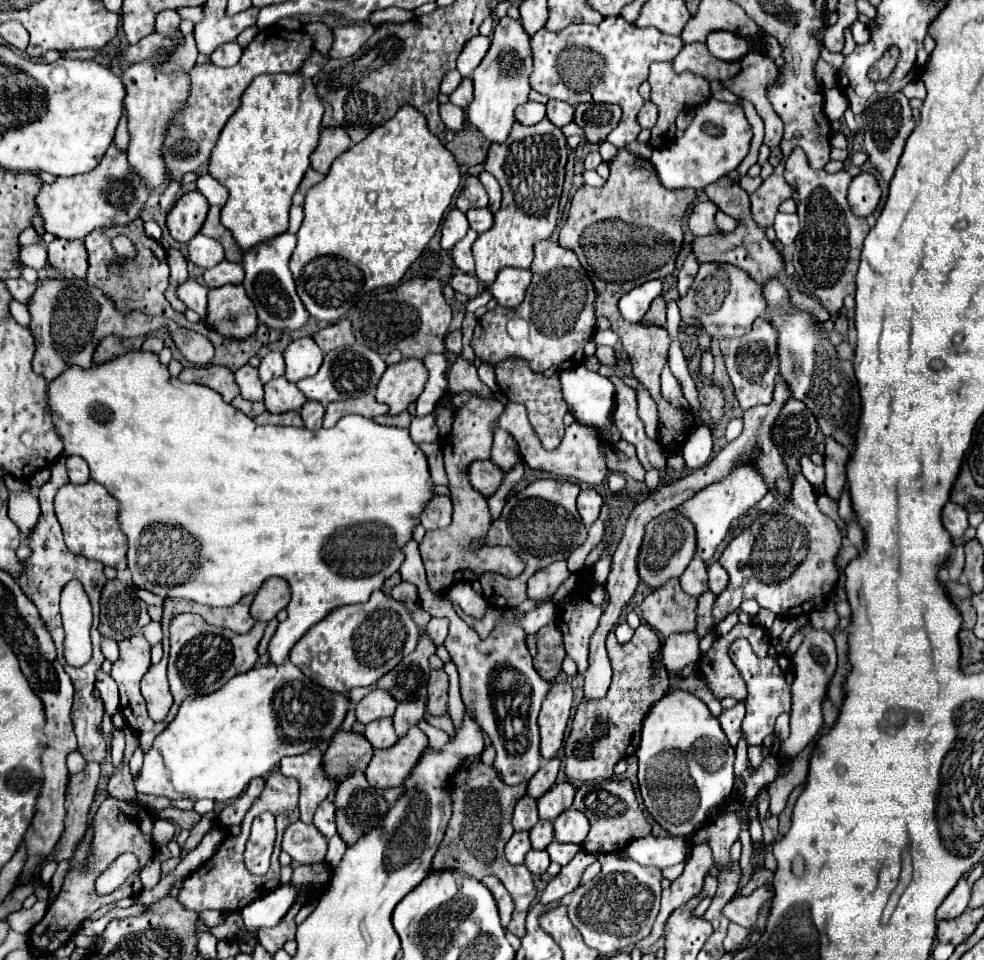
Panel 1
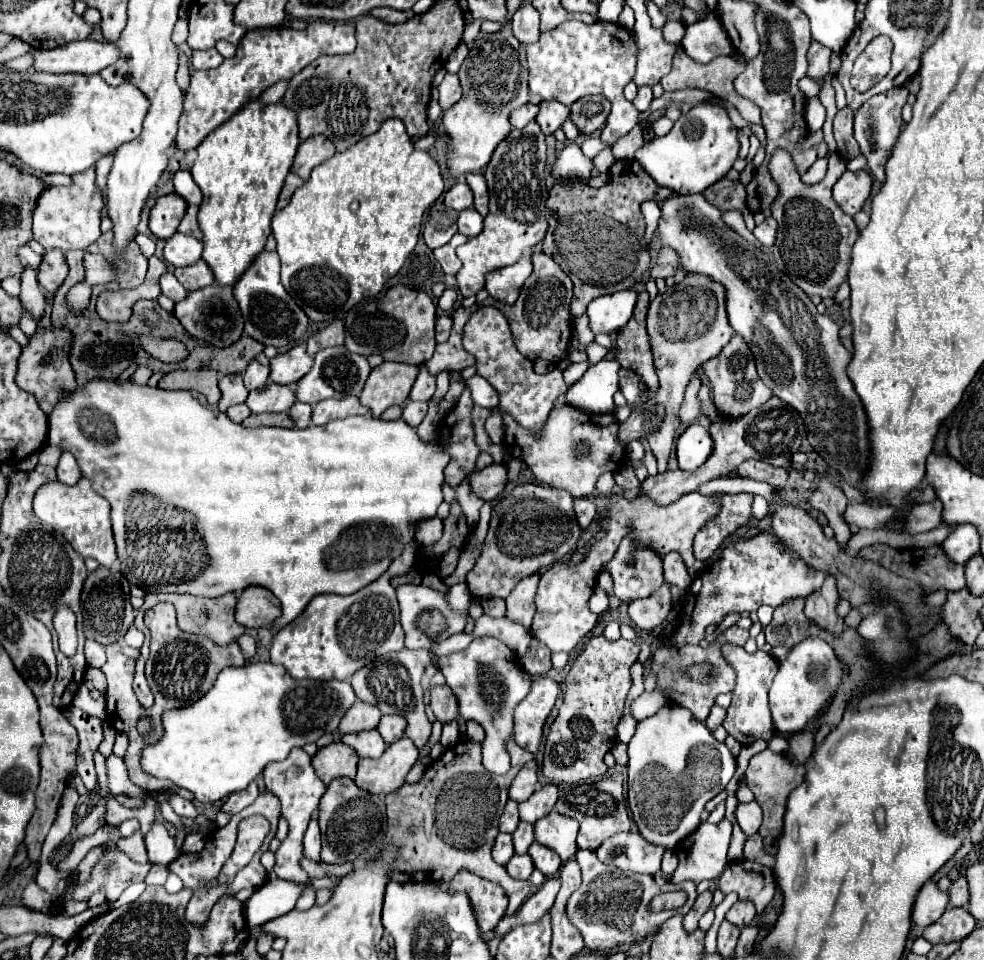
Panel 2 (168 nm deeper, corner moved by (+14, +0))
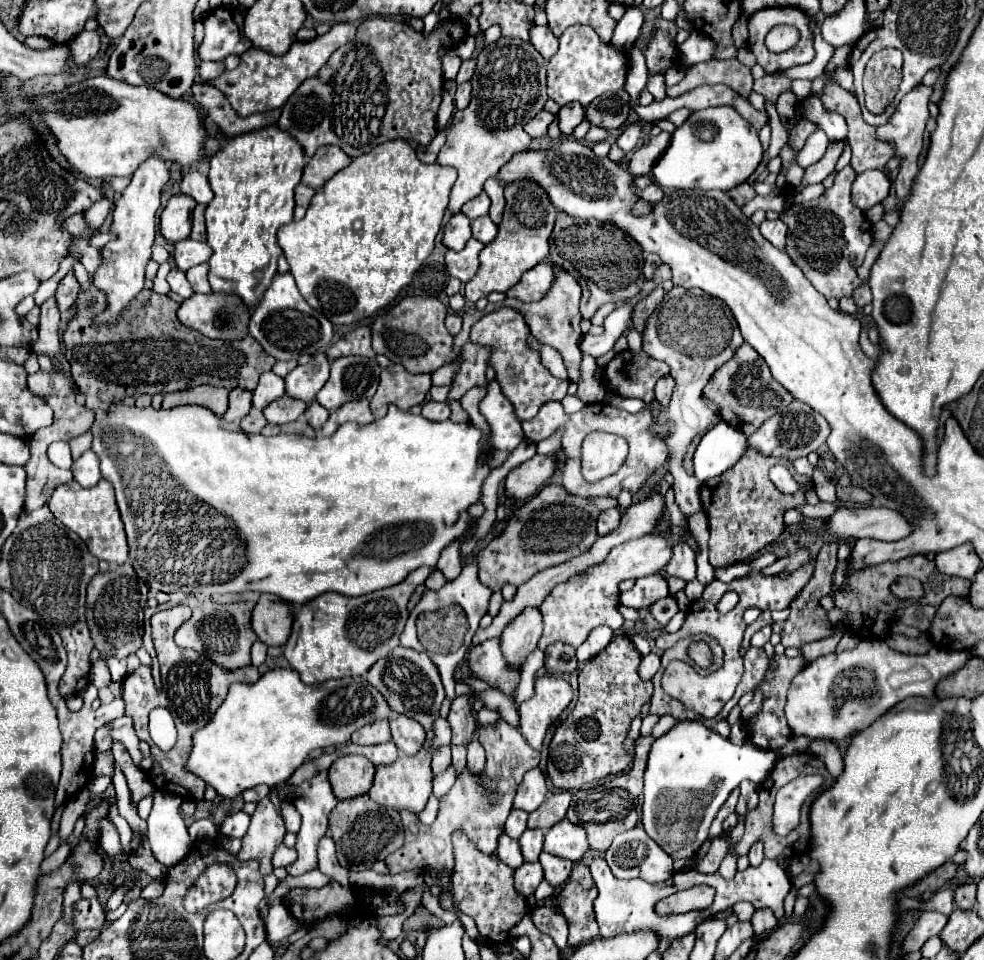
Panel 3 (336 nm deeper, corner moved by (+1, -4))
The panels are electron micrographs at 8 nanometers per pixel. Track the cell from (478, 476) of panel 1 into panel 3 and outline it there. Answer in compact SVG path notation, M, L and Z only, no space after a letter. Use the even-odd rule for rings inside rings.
M533 456L521 466L513 468L505 480L505 496L513 500L525 500L535 496L539 488L551 478L557 466L555 456Z

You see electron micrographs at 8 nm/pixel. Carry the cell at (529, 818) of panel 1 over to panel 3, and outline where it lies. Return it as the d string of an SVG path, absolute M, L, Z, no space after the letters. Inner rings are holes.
M511 810L507 822L505 822L505 834L511 838L521 838L521 834L527 830L527 812L525 810Z

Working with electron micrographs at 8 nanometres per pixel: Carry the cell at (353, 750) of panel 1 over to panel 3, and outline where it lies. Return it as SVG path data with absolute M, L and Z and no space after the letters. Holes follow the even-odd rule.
M343 756L329 768L329 782L337 798L353 798L369 792L375 766L365 756Z

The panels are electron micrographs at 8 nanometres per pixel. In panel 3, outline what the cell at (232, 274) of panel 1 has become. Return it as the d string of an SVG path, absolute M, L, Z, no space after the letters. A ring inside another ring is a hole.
M199 264L199 266L193 266L191 270L187 270L187 280L191 282L195 292L201 292L201 294L213 292L211 286L209 286L207 274L209 274L209 264Z

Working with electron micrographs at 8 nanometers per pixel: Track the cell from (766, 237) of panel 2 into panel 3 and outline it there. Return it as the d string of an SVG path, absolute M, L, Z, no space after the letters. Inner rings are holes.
M765 220L761 226L761 234L775 246L775 248L785 248L785 236L787 236L787 226L781 220Z

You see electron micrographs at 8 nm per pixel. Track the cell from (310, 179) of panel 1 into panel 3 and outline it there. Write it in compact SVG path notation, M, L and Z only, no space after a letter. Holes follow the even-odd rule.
M299 184L295 188L295 220L301 220L303 218L309 202L313 198L313 194L315 194L315 190L309 188L309 186L305 186L305 184Z

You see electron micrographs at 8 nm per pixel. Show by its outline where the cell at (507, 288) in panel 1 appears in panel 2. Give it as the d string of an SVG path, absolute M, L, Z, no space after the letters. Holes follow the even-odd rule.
M524 254L518 264L512 264L510 268L500 268L498 272L490 272L490 276L486 276L486 290L492 298L506 304L514 304L522 290L522 284L530 274L532 260L528 254Z

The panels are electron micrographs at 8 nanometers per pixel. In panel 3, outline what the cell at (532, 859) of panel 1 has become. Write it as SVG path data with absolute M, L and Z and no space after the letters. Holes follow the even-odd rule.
M525 862L515 870L515 888L523 896L531 896L543 880L543 868L539 862Z

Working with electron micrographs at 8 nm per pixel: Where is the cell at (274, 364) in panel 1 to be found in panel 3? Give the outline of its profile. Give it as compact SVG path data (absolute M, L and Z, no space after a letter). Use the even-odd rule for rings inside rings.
M265 372L259 378L259 386L253 390L253 406L263 410L271 400L285 394L285 382L273 372Z

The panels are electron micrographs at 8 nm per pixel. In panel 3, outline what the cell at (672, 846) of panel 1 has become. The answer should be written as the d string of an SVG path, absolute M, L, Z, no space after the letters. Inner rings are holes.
M643 828L617 834L605 860L619 878L643 878L647 882L663 882L673 876L673 858L663 852Z

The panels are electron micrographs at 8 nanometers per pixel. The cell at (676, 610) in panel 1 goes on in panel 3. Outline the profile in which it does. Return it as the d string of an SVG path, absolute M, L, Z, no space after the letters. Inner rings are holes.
M667 596L667 598L659 600L659 602L655 602L655 604L649 608L649 612L653 614L653 618L655 618L661 626L665 626L665 624L677 614L677 602L675 602L673 596Z

